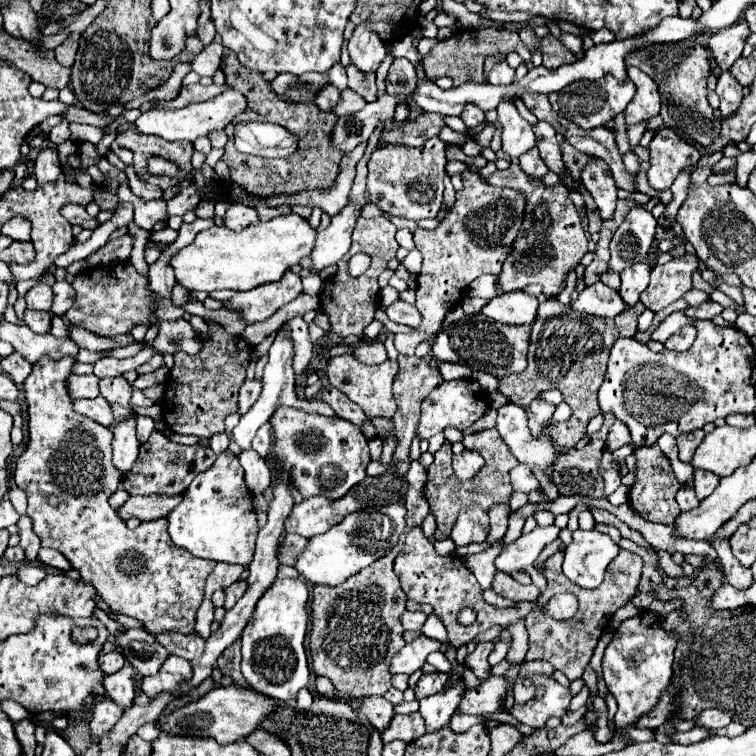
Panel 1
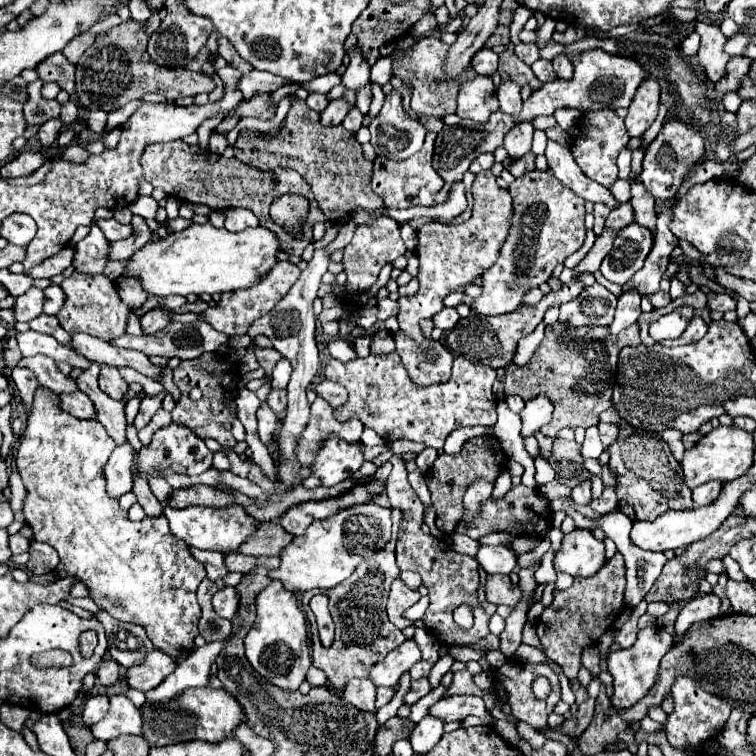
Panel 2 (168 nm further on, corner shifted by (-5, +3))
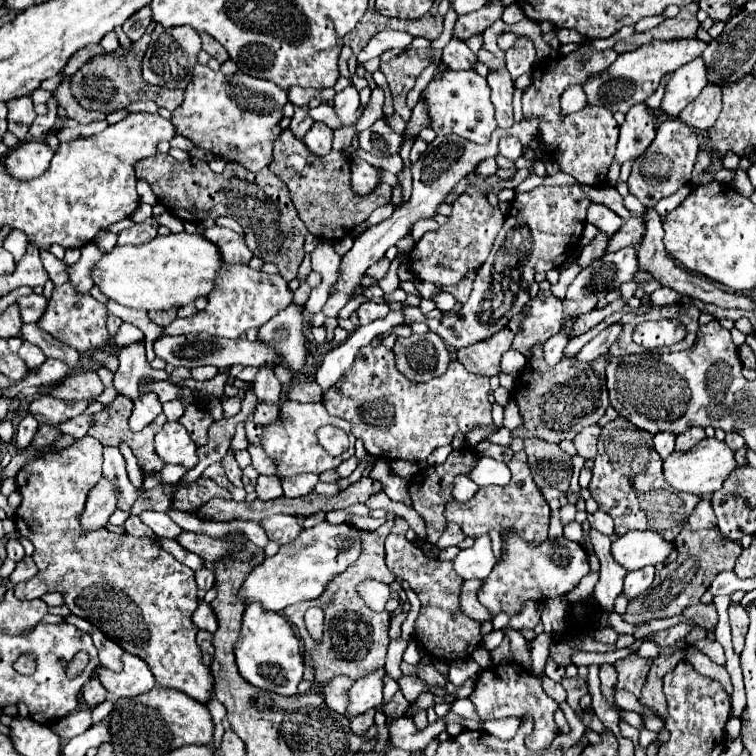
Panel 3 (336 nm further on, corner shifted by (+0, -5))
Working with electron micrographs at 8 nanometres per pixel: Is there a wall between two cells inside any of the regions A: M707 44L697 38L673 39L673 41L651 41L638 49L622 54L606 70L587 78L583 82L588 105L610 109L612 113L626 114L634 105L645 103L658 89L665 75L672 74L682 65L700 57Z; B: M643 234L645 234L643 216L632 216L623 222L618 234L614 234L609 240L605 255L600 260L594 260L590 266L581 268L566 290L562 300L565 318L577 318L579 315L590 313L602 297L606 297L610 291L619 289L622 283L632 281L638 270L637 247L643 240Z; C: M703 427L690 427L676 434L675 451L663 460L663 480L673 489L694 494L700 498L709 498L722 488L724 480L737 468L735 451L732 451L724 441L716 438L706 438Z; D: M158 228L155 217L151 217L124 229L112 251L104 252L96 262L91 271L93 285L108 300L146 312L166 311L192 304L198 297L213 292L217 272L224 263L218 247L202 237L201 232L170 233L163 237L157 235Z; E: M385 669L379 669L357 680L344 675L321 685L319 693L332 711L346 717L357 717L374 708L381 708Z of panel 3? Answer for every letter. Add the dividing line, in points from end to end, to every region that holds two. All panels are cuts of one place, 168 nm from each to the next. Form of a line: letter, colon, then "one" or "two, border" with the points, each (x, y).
A: one
B: two, border (636, 248), (633, 245), (624, 245), (618, 250), (607, 252)
C: two, border (705, 438), (702, 438), (690, 448), (675, 450)
D: two, border (156, 236), (141, 244), (117, 244)
E: two, border (354, 680), (346, 692), (347, 705), (345, 714)

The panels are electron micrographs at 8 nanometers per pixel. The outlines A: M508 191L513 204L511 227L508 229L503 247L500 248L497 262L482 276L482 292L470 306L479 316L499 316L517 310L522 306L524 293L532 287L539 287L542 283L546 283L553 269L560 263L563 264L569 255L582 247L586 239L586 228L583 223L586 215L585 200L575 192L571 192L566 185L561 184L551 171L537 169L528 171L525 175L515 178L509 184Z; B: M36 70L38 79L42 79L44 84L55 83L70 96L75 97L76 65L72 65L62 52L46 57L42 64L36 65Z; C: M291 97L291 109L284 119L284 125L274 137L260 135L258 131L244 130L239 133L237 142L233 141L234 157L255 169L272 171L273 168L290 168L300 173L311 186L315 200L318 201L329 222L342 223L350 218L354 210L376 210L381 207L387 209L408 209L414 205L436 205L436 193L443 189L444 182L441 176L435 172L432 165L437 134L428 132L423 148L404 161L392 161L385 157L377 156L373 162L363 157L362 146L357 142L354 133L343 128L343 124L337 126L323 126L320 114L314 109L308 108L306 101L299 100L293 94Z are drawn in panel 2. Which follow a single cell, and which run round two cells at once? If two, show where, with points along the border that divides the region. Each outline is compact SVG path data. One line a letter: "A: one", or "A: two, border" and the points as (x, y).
A: one
B: one
C: two, border (372, 162), (370, 186), (384, 205)

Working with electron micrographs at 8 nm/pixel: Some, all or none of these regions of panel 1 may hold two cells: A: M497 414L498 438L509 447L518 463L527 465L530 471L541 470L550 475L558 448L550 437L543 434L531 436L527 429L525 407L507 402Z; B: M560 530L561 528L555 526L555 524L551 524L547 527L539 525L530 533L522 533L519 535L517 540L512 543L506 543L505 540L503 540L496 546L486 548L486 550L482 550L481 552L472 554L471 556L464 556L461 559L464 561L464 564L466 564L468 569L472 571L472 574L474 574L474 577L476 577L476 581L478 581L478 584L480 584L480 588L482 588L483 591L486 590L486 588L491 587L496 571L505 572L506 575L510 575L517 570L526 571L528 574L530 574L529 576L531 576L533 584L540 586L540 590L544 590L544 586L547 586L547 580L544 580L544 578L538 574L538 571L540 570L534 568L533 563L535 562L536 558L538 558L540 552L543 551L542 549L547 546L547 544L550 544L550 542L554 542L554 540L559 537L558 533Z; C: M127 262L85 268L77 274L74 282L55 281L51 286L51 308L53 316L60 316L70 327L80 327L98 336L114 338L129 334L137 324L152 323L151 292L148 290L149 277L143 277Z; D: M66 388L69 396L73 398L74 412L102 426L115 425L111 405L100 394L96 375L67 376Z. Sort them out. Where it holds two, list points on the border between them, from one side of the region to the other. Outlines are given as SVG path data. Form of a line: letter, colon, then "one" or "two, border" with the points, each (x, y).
A: one
B: two, border (506, 543), (494, 557), (493, 565), (496, 570)
C: two, border (71, 284), (70, 286), (74, 290), (73, 301), (63, 314), (64, 317)
D: two, border (101, 395), (91, 399), (73, 399)

